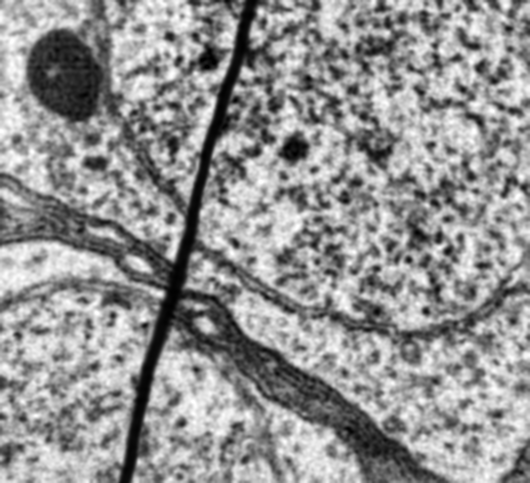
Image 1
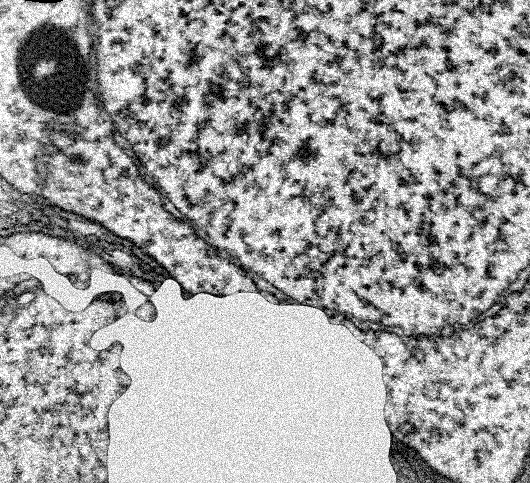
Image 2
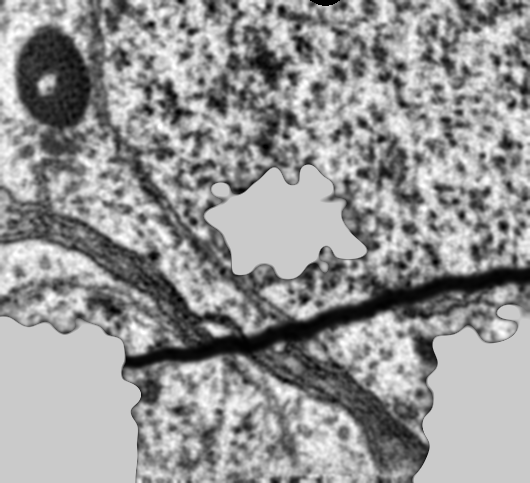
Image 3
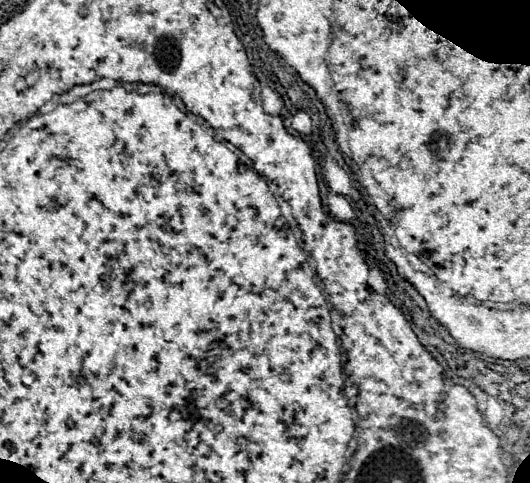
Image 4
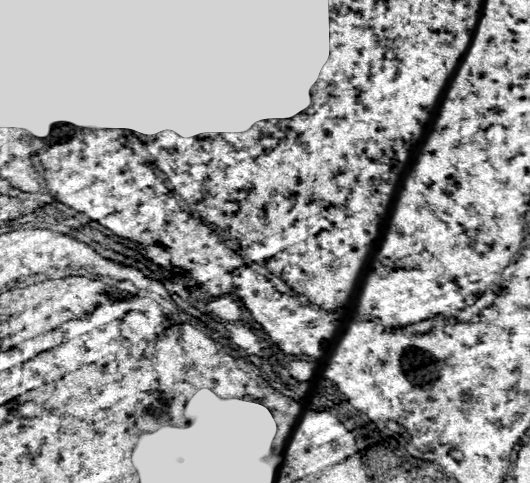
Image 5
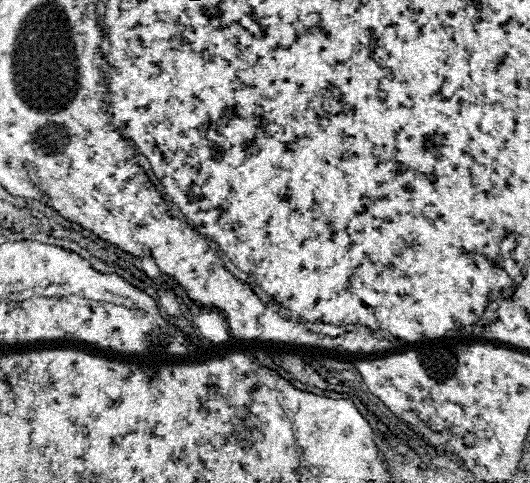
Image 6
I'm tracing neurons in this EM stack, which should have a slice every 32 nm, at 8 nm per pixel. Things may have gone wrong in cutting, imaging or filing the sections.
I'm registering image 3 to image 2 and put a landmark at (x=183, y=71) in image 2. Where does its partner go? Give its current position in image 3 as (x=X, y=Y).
(x=185, y=82)

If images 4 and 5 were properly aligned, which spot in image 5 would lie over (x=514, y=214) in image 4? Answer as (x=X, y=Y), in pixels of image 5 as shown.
(x=59, y=373)

